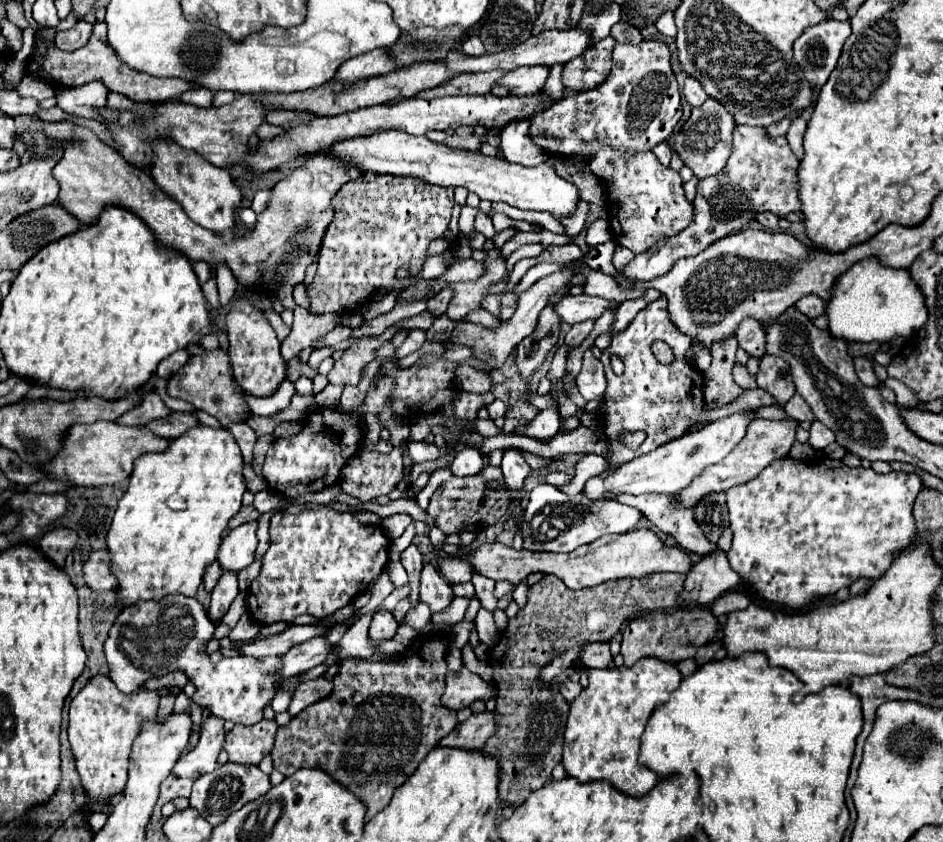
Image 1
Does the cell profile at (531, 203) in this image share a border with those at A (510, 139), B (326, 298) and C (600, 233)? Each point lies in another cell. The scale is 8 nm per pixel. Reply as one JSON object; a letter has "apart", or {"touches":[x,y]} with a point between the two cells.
{"A":{"touches":[516,162]},"B":{"touches":[409,175]},"C":"apart"}

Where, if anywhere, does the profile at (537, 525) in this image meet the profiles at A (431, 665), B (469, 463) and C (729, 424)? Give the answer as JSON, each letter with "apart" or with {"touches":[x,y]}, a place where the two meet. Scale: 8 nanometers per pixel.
{"A":"apart","B":"apart","C":{"touches":[596,500]}}

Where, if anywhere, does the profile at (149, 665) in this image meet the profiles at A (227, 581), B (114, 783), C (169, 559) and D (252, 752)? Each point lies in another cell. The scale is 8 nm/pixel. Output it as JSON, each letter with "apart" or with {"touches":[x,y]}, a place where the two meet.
{"A":{"touches":[209,619]},"B":{"touches":[123,692]},"C":{"touches":[159,600]},"D":{"touches":[249,725]}}

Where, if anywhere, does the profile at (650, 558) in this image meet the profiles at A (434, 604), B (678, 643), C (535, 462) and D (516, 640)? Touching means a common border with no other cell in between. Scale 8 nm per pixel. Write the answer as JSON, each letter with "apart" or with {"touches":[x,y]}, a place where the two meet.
{"A":{"touches":[443,575]},"B":"apart","C":"apart","D":{"touches":[597,584]}}

